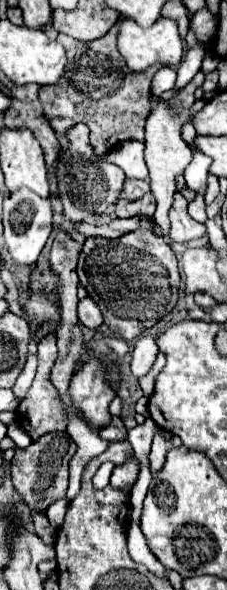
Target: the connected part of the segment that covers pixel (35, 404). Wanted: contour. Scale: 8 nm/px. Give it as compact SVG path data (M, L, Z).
M48 333L40 343L38 343L38 371L36 377L28 389L28 395L20 401L18 405L18 425L32 437L32 441L36 441L40 435L50 433L50 431L64 431L66 429L66 419L62 419L62 401L58 397L56 387L50 381L50 369L54 365L56 359L56 333Z

